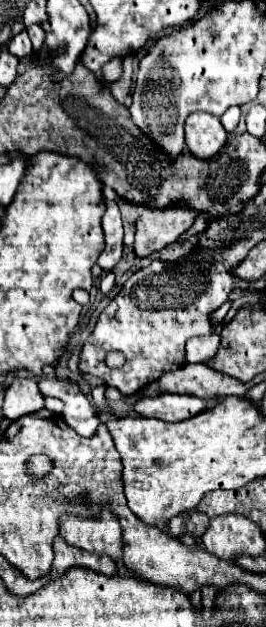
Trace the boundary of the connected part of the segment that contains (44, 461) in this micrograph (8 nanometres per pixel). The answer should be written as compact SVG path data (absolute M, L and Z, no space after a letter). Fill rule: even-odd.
M34 455L34 457L30 459L28 467L30 467L30 471L32 471L36 477L42 477L42 475L46 475L46 473L50 471L52 463L50 463L50 459L44 457L44 455Z

